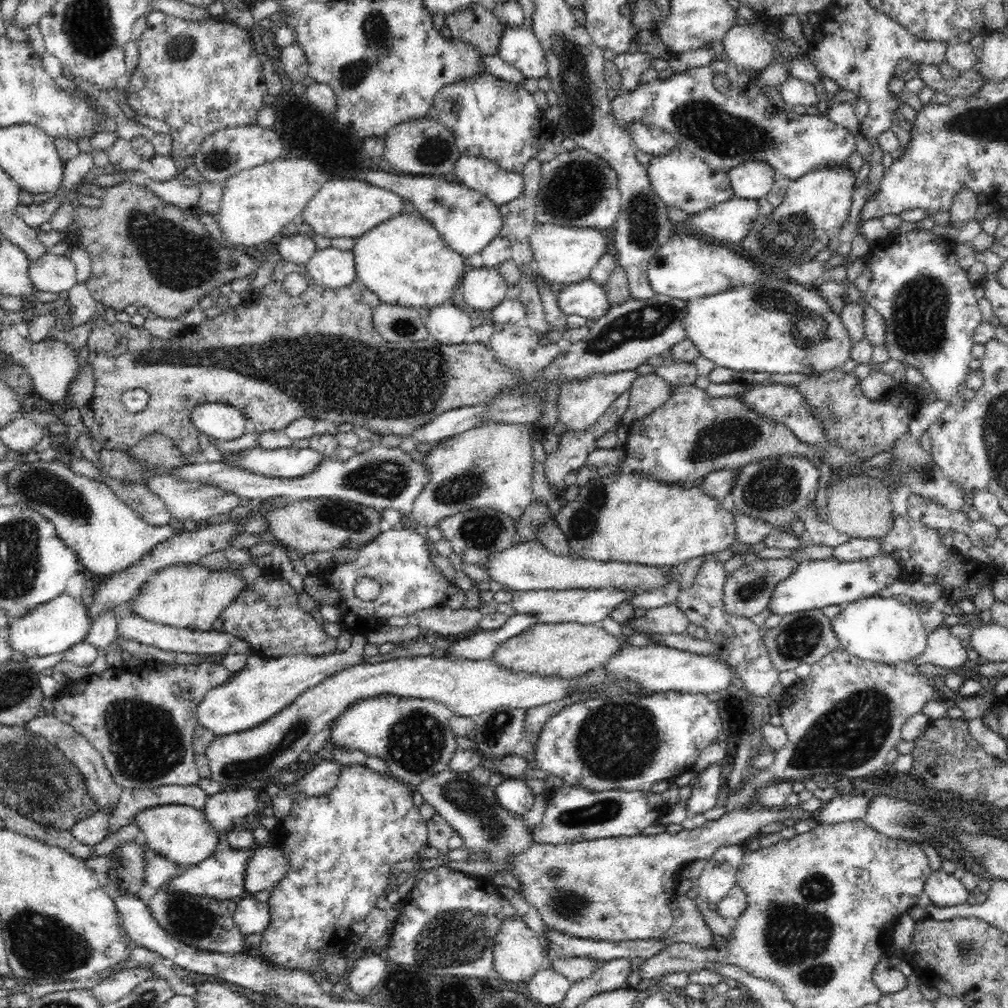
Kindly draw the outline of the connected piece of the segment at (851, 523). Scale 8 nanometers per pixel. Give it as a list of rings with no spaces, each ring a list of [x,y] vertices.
[[[848,476],[838,478],[832,484],[832,492],[828,498],[828,514],[830,524],[838,531],[851,538],[882,538],[892,530],[895,514],[890,500],[891,490],[884,481],[871,476]]]

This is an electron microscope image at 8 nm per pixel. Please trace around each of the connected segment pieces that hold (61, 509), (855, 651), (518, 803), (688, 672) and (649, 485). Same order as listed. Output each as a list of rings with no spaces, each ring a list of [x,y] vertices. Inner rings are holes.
[[[37,456],[19,459],[18,466],[4,474],[8,492],[38,509],[54,524],[57,536],[76,551],[78,562],[92,574],[115,574],[132,569],[161,542],[176,534],[168,524],[152,526],[122,502],[106,481],[76,474],[66,463],[42,461]],[[82,558],[82,560],[79,560]]]
[[[860,598],[847,606],[831,622],[841,648],[848,655],[866,661],[902,665],[920,657],[929,633],[923,627],[919,610],[895,598]]]
[[[506,778],[494,788],[496,799],[504,809],[516,814],[526,814],[534,806],[534,792],[523,778]]]
[[[630,646],[624,649],[618,657],[611,658],[600,669],[608,670],[614,675],[634,679],[640,686],[647,690],[659,693],[662,691],[676,691],[677,693],[708,694],[719,692],[732,686],[735,669],[730,664],[717,658],[691,654],[668,646]]]
[[[617,472],[590,479],[575,500],[562,503],[555,521],[568,539],[572,557],[598,562],[682,567],[690,558],[716,554],[738,541],[736,512],[732,516],[702,487],[683,488],[642,473]]]

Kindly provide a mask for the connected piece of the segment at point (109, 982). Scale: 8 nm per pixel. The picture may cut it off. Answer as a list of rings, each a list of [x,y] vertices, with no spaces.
[[[135,967],[124,969],[114,976],[104,979],[101,983],[96,984],[91,988],[91,991],[98,998],[101,1006],[104,1006],[105,1004],[124,998],[135,986],[138,986],[138,983],[152,977],[159,976],[150,971],[149,968]]]

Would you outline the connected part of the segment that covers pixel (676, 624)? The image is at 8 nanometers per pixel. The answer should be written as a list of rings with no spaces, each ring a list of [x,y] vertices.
[[[676,604],[652,608],[639,620],[628,620],[626,625],[636,626],[644,635],[678,635],[687,633],[688,618]]]

